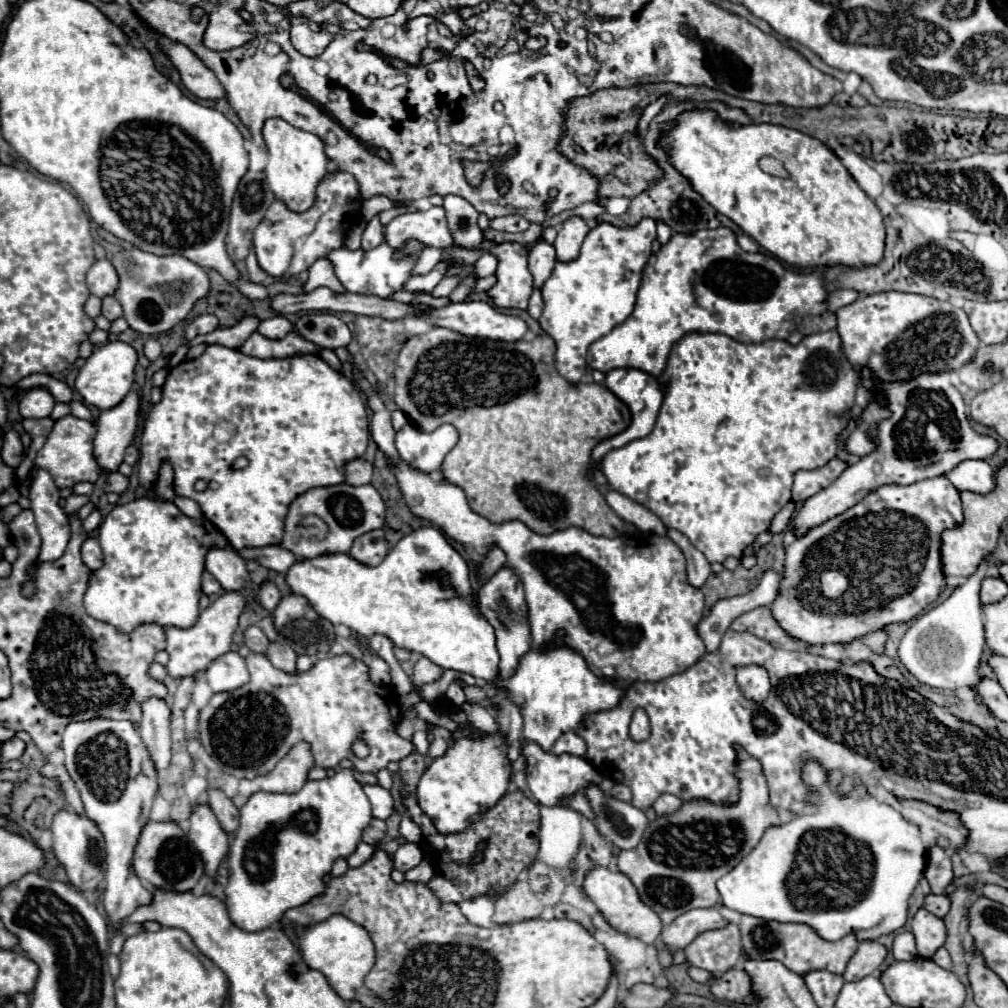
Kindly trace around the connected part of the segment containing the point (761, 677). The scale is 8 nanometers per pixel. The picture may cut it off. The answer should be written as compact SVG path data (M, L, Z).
M760 666L738 668L736 682L738 682L740 690L744 692L744 696L750 698L750 700L754 700L754 702L762 702L768 696L768 692L770 692L768 674Z

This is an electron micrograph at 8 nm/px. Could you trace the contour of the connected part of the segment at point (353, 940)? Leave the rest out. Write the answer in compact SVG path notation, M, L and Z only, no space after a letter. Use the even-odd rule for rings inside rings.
M332 916L324 922L304 926L300 934L300 954L302 962L312 970L322 972L336 994L344 1000L354 998L356 990L364 984L368 970L374 966L374 944L368 932L346 916Z

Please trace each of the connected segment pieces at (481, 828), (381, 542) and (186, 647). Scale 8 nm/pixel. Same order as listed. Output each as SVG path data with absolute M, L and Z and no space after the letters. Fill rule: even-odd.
M412 752L400 762L400 778L402 778L402 802L406 806L406 814L420 824L424 832L424 840L434 848L434 876L428 882L428 888L442 900L442 902L462 902L476 896L502 896L516 880L522 870L526 870L538 856L538 804L524 796L522 790L506 792L496 806L492 806L478 824L474 822L462 834L440 834L434 830L432 820L420 810L416 802L416 784L426 770L426 760L422 754ZM478 842L486 842L486 850L482 852L484 858L474 866L474 870L466 870L462 862L466 858L474 858L474 850Z
M372 530L356 538L348 554L366 566L378 566L378 562L382 562L382 558L388 554L384 530Z
M224 592L216 602L212 602L206 610L200 612L198 620L190 628L164 628L166 634L166 652L170 654L168 672L174 678L194 676L198 670L206 670L212 660L226 654L232 644L232 634L238 626L238 616L244 610L244 596L240 592Z

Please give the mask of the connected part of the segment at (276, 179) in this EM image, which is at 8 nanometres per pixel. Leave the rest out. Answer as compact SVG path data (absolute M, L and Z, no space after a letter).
M268 118L264 122L262 136L268 146L268 164L264 172L272 192L294 212L308 210L316 200L316 186L326 174L328 164L322 140L310 132L294 128L282 118Z

